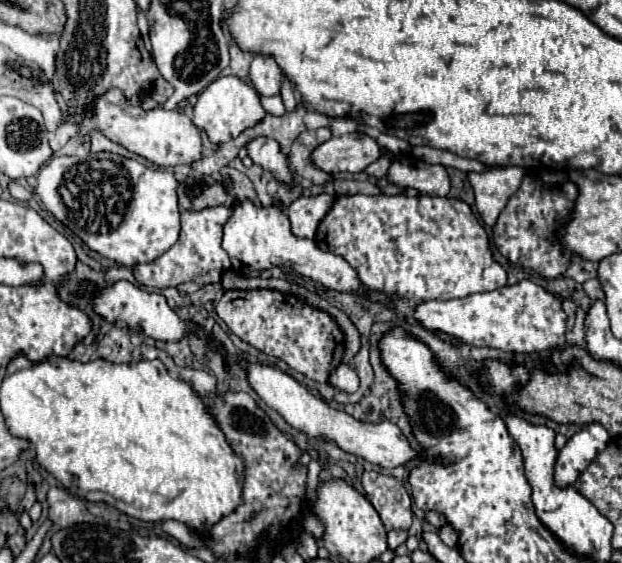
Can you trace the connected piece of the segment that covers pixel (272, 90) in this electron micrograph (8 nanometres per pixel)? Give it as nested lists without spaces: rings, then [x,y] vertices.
[[[255,55],[251,61],[251,71],[249,71],[255,89],[263,95],[277,95],[281,89],[281,79],[283,73],[279,65],[275,63],[273,57],[269,55]]]

